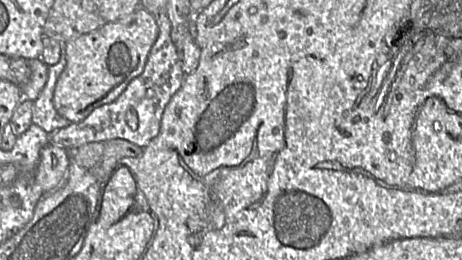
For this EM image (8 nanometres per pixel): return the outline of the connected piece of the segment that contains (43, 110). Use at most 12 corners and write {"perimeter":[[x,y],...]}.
{"perimeter":[[66,51],[48,66],[47,81],[33,102],[32,124],[47,134],[71,123],[53,106],[53,94],[66,66]]}

